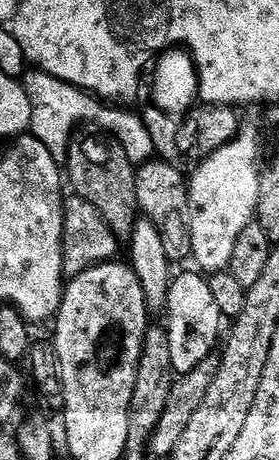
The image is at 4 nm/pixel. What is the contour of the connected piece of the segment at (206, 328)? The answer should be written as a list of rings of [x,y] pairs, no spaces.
[[[177,274],[171,280],[169,289],[166,326],[170,337],[170,361],[172,370],[176,373],[194,369],[202,361],[209,359],[222,339],[222,331],[220,335],[222,316],[218,304],[214,301],[207,278],[203,274],[195,274],[180,276]]]

